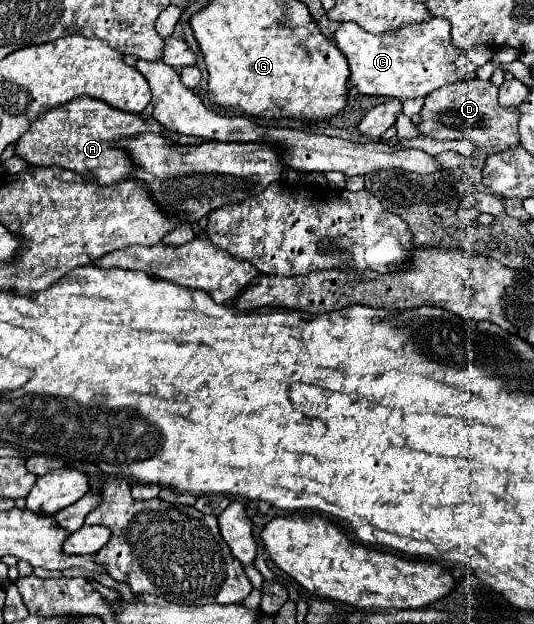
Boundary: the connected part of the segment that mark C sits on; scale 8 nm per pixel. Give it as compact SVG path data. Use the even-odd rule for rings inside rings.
M432 16L424 22L414 22L382 34L370 34L354 22L342 22L332 40L336 42L336 48L348 58L348 86L354 86L360 94L406 100L428 96L432 90L448 82L476 78L476 66L470 62L470 58L464 52L452 48L450 24L446 18Z

